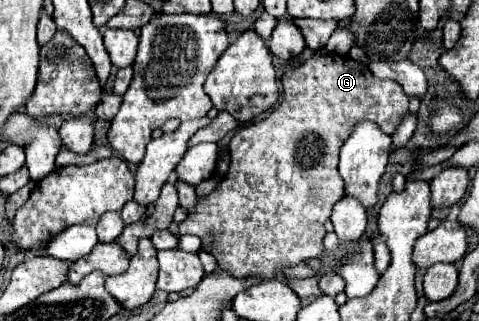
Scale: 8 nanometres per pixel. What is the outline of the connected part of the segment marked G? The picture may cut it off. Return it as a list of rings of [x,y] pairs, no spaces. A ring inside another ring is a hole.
[[[314,53],[314,57],[310,57],[306,63],[302,63],[300,67],[296,69],[290,69],[282,75],[282,87],[284,87],[284,95],[282,95],[282,103],[278,107],[274,107],[270,111],[270,115],[258,123],[250,123],[250,125],[244,125],[240,127],[230,145],[228,145],[228,151],[230,151],[230,169],[228,173],[224,175],[222,183],[218,185],[218,189],[214,189],[208,197],[200,199],[198,205],[196,205],[196,211],[192,215],[186,217],[186,221],[182,221],[178,225],[179,235],[198,235],[204,243],[208,243],[208,251],[210,253],[216,253],[216,259],[218,259],[218,267],[222,271],[226,271],[228,275],[236,277],[236,279],[248,279],[248,277],[262,277],[262,279],[272,279],[276,277],[278,273],[282,273],[284,269],[288,267],[294,267],[298,263],[302,263],[304,259],[310,259],[310,257],[318,257],[322,251],[324,251],[324,245],[322,245],[322,239],[326,235],[326,229],[324,229],[324,223],[330,219],[332,215],[332,207],[336,201],[340,201],[344,195],[346,195],[346,185],[344,185],[344,179],[340,177],[338,173],[338,151],[342,147],[342,143],[346,141],[346,137],[350,135],[352,131],[352,125],[360,119],[370,119],[374,123],[380,125],[380,129],[388,135],[394,133],[396,125],[400,123],[400,117],[406,113],[408,109],[408,95],[404,93],[404,89],[400,89],[400,85],[396,81],[388,81],[388,79],[376,79],[366,65],[350,59],[348,55],[336,55],[336,53],[330,53],[330,55],[318,55]]]

